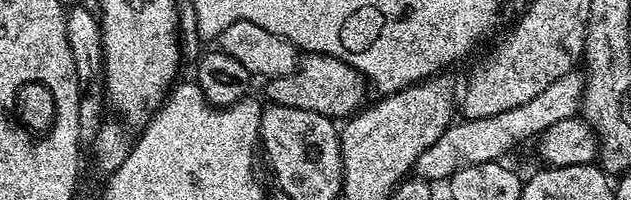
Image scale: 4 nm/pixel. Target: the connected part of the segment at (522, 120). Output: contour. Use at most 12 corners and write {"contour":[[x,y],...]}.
{"contour":[[584,74],[495,117],[462,118],[419,157],[416,174],[447,181],[504,160],[524,139],[578,118]]}

